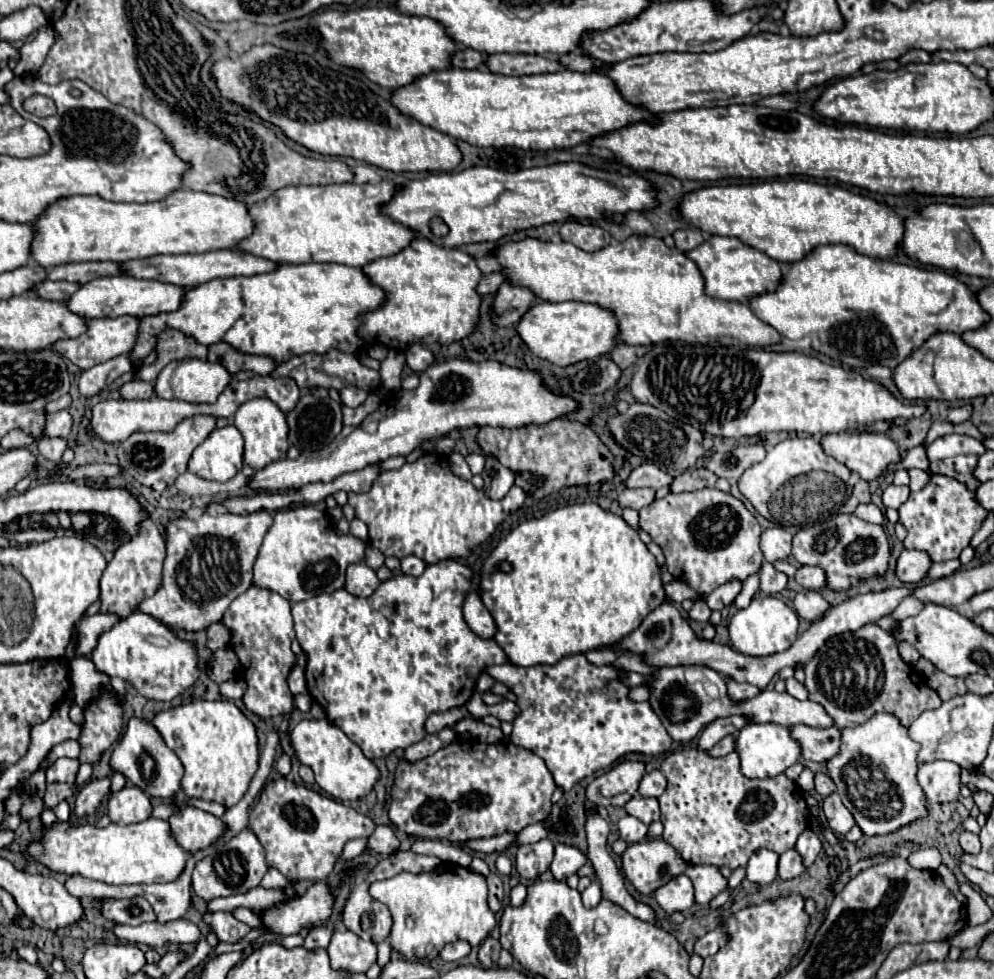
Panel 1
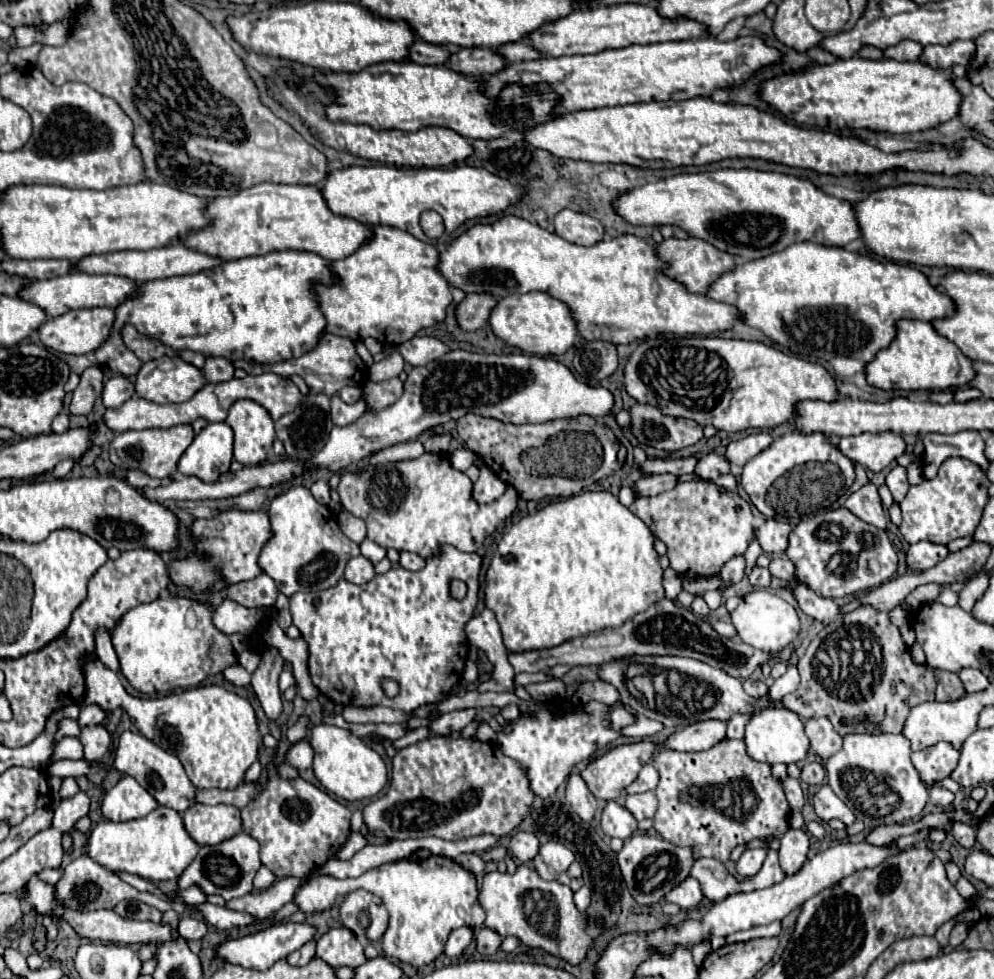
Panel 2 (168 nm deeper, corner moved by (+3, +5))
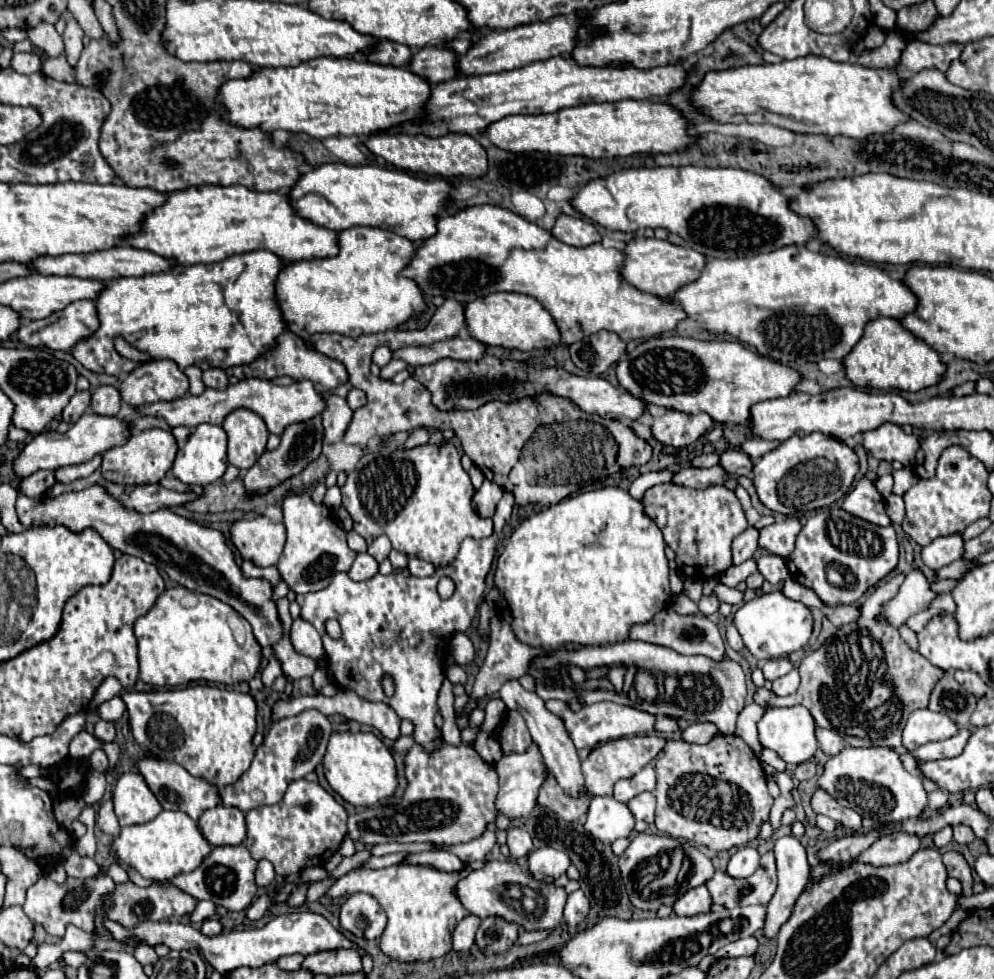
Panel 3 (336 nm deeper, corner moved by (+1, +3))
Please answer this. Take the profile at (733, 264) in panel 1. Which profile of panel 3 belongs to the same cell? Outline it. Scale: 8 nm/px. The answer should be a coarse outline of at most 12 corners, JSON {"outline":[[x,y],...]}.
{"outline":[[637,237],[623,277],[671,297],[697,281],[707,259],[691,247]]}

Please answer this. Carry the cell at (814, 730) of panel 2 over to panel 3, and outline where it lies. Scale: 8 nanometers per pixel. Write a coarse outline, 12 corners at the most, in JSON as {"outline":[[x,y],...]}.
{"outline":[[817,727],[819,749],[829,757],[843,751],[845,741],[837,733]]}

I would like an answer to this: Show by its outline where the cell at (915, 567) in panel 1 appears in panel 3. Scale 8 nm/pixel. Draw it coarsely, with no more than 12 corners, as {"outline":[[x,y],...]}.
{"outline":[[961,535],[931,541],[923,563],[937,571],[963,557]]}

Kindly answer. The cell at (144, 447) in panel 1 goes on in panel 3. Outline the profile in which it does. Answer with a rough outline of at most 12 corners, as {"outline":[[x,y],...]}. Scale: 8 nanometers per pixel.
{"outline":[[133,433],[103,453],[113,483],[157,483],[173,467],[177,439]]}

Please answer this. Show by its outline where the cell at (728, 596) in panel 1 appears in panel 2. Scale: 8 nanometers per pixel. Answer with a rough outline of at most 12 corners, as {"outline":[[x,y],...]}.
{"outline":[[745,555],[723,565],[719,575],[725,585],[739,583],[747,567]]}

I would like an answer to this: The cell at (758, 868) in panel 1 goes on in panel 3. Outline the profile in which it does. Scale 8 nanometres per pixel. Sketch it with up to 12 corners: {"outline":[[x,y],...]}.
{"outline":[[739,847],[727,865],[735,879],[749,877],[759,867],[755,847]]}

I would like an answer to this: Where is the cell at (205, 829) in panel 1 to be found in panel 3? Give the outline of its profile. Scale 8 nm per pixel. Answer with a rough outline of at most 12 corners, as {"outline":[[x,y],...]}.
{"outline":[[217,805],[199,817],[209,845],[243,843],[245,815]]}

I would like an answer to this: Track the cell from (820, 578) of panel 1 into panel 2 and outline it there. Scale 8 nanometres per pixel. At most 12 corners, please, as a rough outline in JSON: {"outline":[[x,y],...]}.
{"outline":[[773,557],[771,577],[791,581],[795,565],[787,557]]}

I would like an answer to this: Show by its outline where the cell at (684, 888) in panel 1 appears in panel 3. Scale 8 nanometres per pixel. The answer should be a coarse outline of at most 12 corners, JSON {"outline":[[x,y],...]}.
{"outline":[[705,885],[683,893],[675,901],[677,915],[711,909],[711,895]]}

